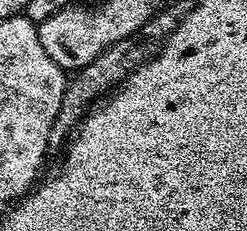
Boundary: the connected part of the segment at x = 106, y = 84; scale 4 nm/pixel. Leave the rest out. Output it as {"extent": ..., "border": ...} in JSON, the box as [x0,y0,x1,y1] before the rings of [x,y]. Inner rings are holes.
{"extent":[48,32,163,148],"border":[[[141,32],[133,33],[125,37],[125,41],[117,41],[109,49],[105,49],[89,65],[82,67],[80,71],[74,72],[66,80],[64,96],[61,98],[61,107],[57,117],[53,121],[52,129],[49,130],[48,148],[62,148],[72,138],[73,132],[82,123],[84,115],[96,101],[102,100],[112,89],[118,88],[123,80],[131,72],[136,71],[139,64],[147,62],[163,42],[157,37],[145,37]]]}

